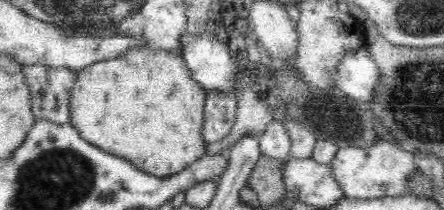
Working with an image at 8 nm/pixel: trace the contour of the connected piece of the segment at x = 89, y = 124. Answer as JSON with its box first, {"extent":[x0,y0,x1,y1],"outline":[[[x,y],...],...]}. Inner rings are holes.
{"extent":[67,46,208,177],"outline":[[[147,46],[132,48],[123,56],[88,65],[77,71],[77,75],[78,77],[67,107],[69,112],[71,112],[70,124],[75,126],[79,130],[81,137],[86,141],[90,141],[92,145],[97,145],[97,147],[101,147],[101,149],[105,149],[105,151],[109,151],[109,153],[115,156],[128,160],[137,169],[143,170],[145,173],[154,175],[155,177],[175,175],[179,171],[183,171],[188,165],[193,164],[205,156],[208,143],[203,138],[203,121],[205,121],[205,118],[203,118],[203,109],[205,107],[207,92],[199,83],[192,79],[191,71],[189,71],[181,53],[174,55],[174,53],[168,53],[163,49],[155,49]]]}

